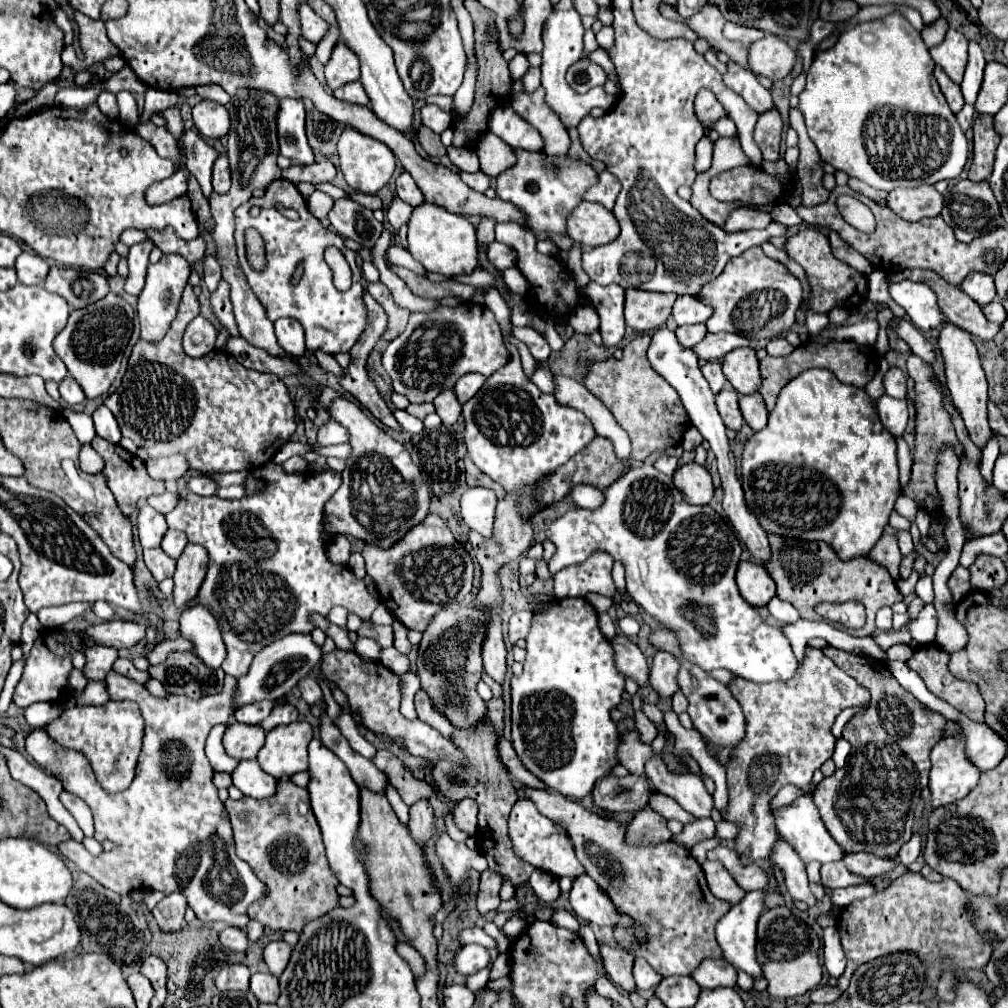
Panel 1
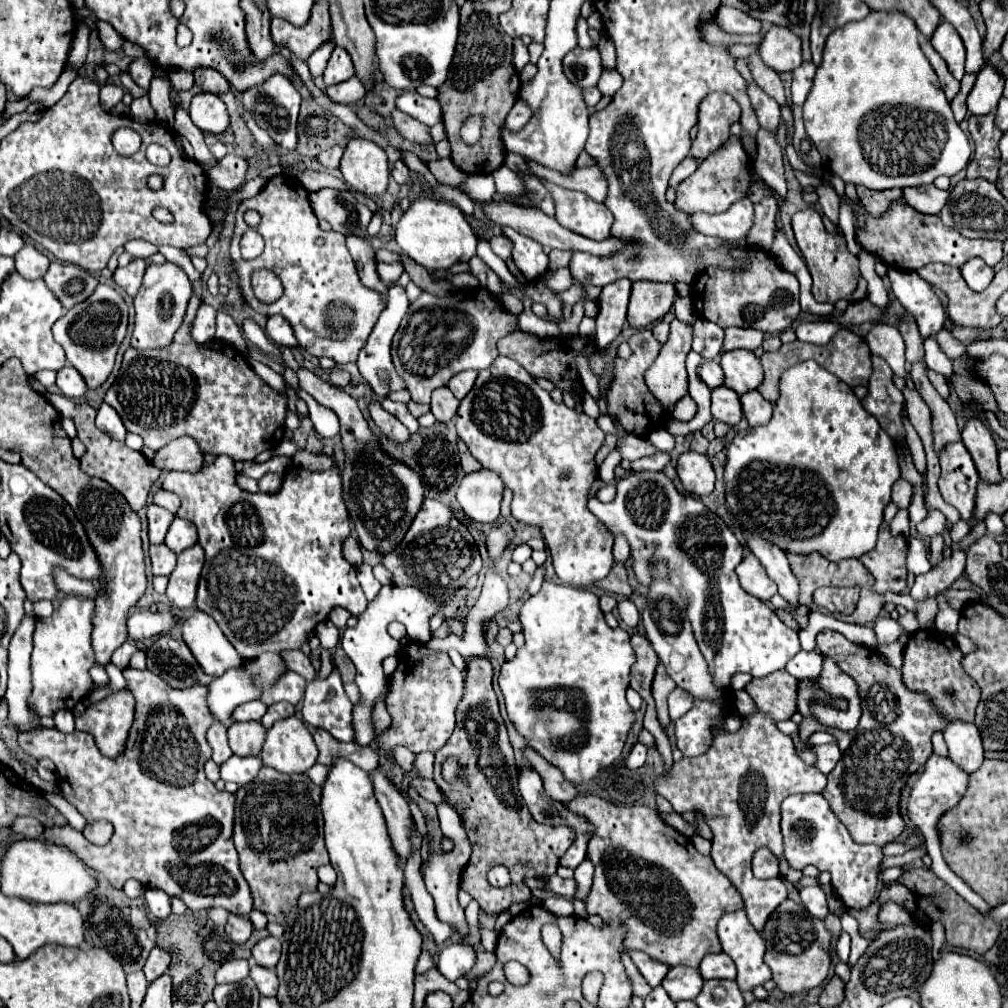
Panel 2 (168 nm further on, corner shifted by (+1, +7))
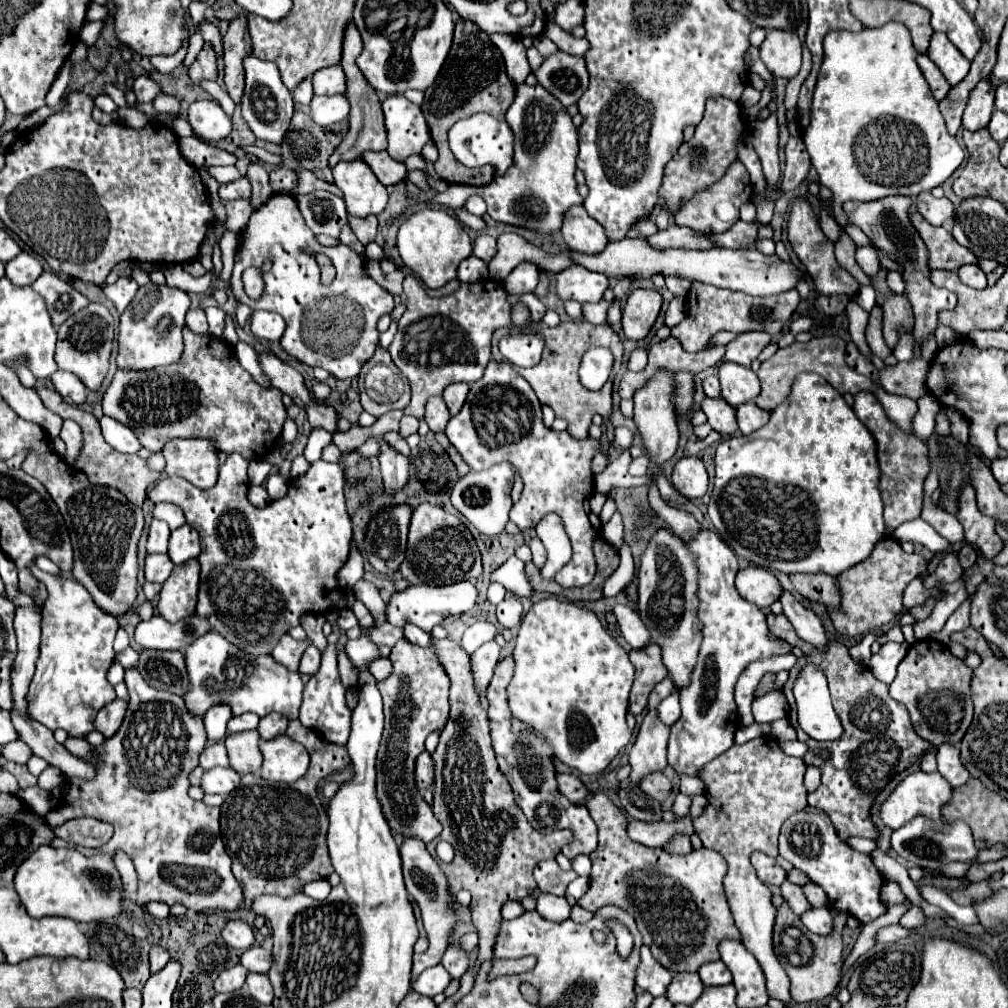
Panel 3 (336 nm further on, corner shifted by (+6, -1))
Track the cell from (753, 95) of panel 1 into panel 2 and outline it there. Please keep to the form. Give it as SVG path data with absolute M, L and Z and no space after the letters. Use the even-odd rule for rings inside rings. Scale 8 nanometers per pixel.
M756 81L748 83L748 97L756 109L756 115L758 115L758 121L760 121L760 127L766 127L766 129L772 129L776 131L778 125L780 125L780 105L776 101L772 101L772 97L768 97L758 85Z

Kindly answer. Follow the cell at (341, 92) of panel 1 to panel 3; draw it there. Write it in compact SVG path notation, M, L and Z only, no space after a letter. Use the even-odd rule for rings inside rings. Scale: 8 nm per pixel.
M331 95L331 97L313 97L311 101L311 119L319 127L329 127L347 119L349 103L345 95Z

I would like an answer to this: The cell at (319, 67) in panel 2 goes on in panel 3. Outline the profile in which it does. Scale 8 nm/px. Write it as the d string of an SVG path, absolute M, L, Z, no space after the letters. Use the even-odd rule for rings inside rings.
M305 79L295 91L293 91L293 99L297 105L309 105L313 97L313 89L311 89L311 81Z

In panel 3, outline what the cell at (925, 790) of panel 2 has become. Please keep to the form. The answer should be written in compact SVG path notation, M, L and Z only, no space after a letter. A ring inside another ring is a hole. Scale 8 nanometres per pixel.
M917 771L917 773L911 773L907 775L895 789L893 793L881 803L881 809L879 809L879 815L881 815L881 821L889 827L889 829L899 829L903 827L905 823L909 823L915 815L927 815L931 819L939 819L941 817L941 805L947 803L951 799L951 785L941 777L941 773L923 773L923 771Z

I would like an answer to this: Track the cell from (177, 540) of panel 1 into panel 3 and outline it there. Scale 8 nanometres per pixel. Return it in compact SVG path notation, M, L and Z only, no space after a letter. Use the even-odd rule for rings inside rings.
M183 525L183 527L179 527L179 529L175 529L171 533L167 555L171 557L171 561L175 565L181 565L181 563L185 563L189 559L199 557L199 553L201 553L199 533L191 525Z

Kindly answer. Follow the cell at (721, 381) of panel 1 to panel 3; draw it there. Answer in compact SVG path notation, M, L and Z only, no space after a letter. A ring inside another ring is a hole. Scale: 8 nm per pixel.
M711 375L703 381L703 389L705 389L705 395L707 397L719 397L721 395L721 387L719 387L719 379L717 375Z

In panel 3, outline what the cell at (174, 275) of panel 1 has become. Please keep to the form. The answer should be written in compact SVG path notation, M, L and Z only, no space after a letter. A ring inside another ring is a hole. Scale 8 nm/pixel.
M155 283L139 287L135 301L131 301L131 305L119 317L117 367L123 371L149 371L159 365L171 365L179 361L183 353L181 331L185 327L185 313L189 305L189 295L181 289Z

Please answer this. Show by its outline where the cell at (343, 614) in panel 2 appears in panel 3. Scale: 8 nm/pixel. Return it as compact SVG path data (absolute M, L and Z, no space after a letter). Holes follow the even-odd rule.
M343 609L341 613L339 613L339 627L343 629L343 631L347 631L347 629L351 629L351 627L357 627L359 623L357 623L357 617L351 613L351 609Z

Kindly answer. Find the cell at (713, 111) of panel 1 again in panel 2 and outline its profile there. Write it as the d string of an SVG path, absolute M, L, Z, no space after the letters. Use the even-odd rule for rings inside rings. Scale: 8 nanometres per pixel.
M710 93L698 107L698 137L692 141L690 155L696 159L708 157L730 137L730 125L740 119L740 105L728 93Z

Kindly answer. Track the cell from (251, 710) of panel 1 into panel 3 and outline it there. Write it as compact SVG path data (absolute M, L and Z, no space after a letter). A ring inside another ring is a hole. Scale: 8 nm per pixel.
M243 713L243 715L231 717L227 729L229 729L229 733L239 733L239 731L247 731L247 729L257 729L257 725L259 725L259 715Z

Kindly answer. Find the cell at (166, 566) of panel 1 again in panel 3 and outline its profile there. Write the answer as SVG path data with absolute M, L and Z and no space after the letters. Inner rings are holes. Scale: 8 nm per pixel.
M147 555L145 559L145 579L153 583L165 583L173 571L173 561L169 555Z

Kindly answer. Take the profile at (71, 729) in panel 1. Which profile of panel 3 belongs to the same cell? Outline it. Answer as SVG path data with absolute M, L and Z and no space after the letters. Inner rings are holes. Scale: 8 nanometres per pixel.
M115 699L109 705L105 705L97 713L97 719L95 719L97 731L101 731L109 739L119 729L119 725L125 717L125 711L127 711L127 701L123 701L123 699Z

